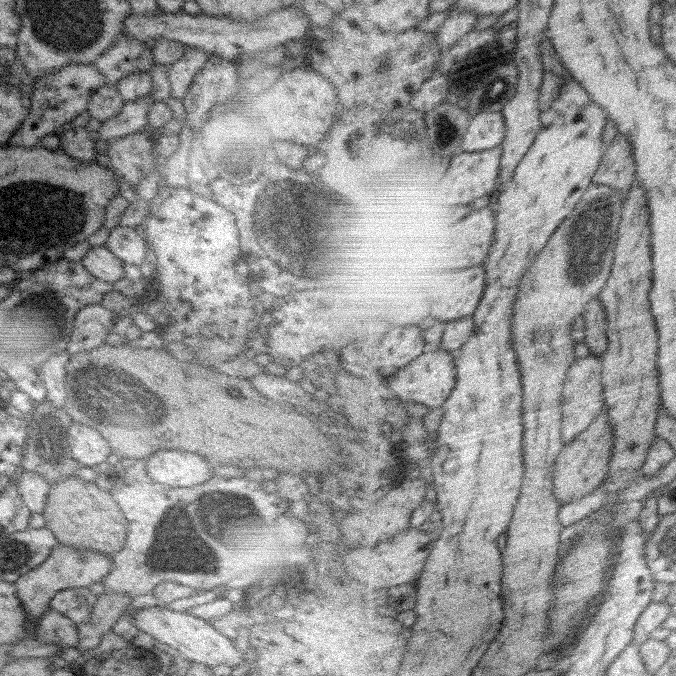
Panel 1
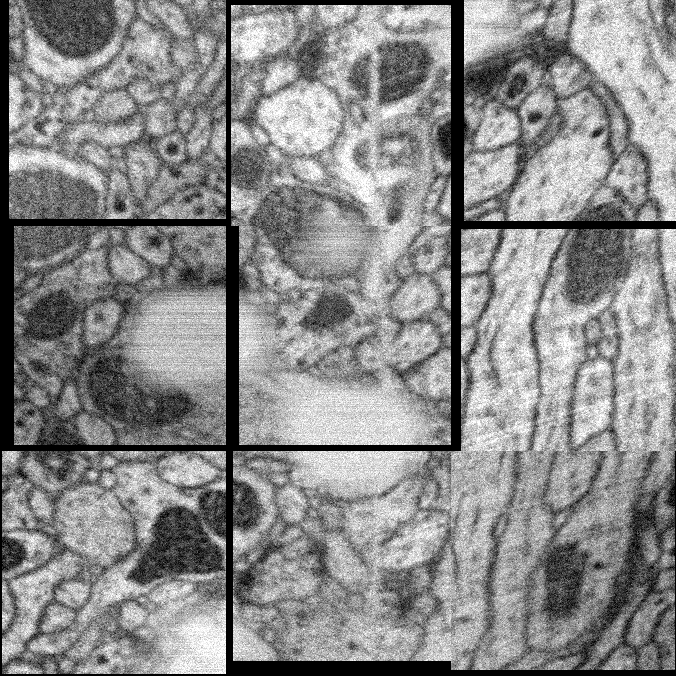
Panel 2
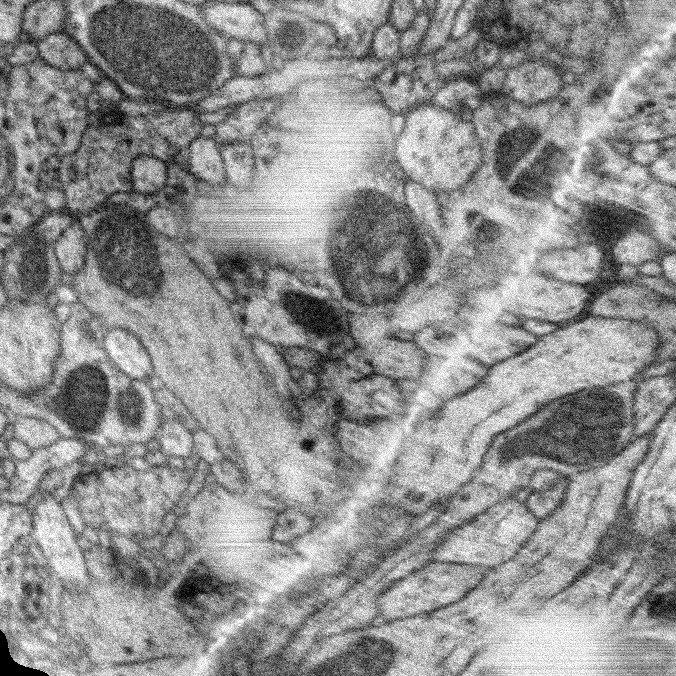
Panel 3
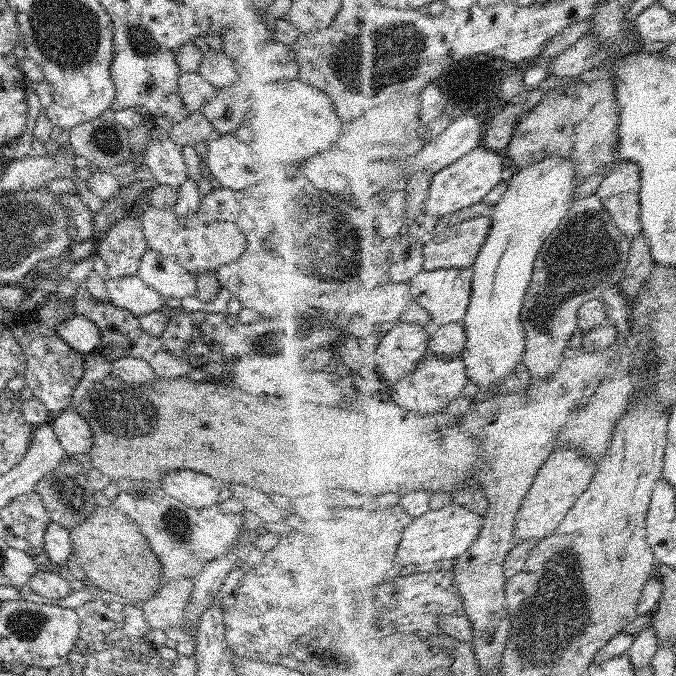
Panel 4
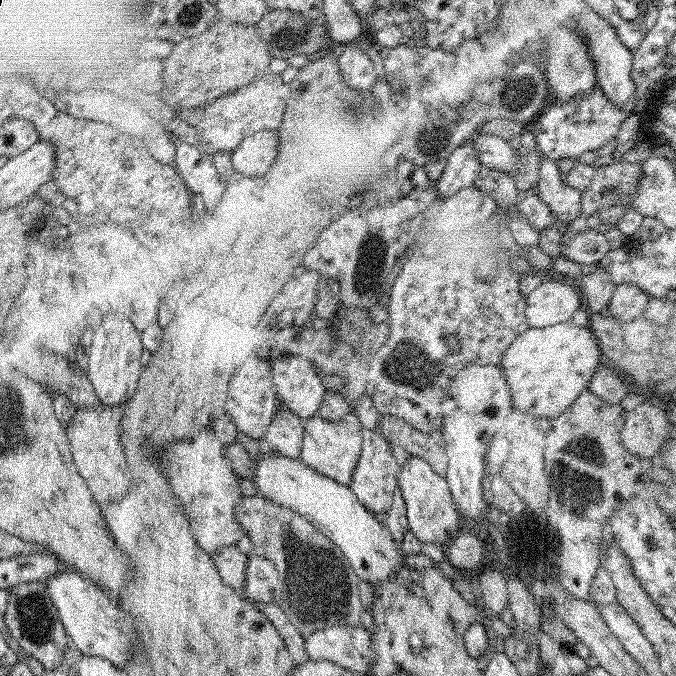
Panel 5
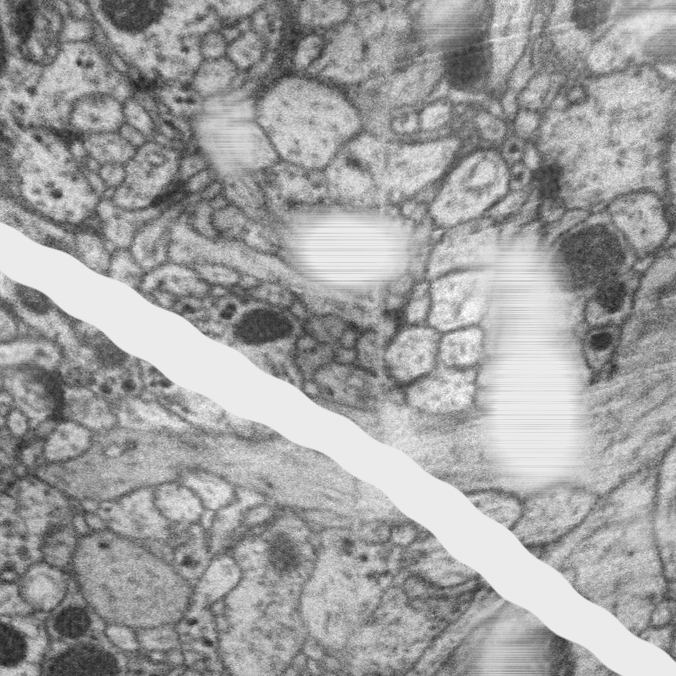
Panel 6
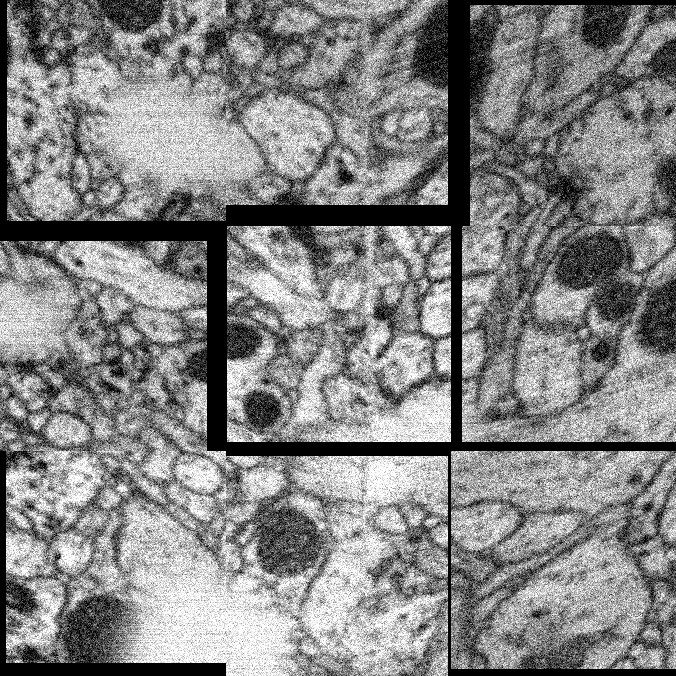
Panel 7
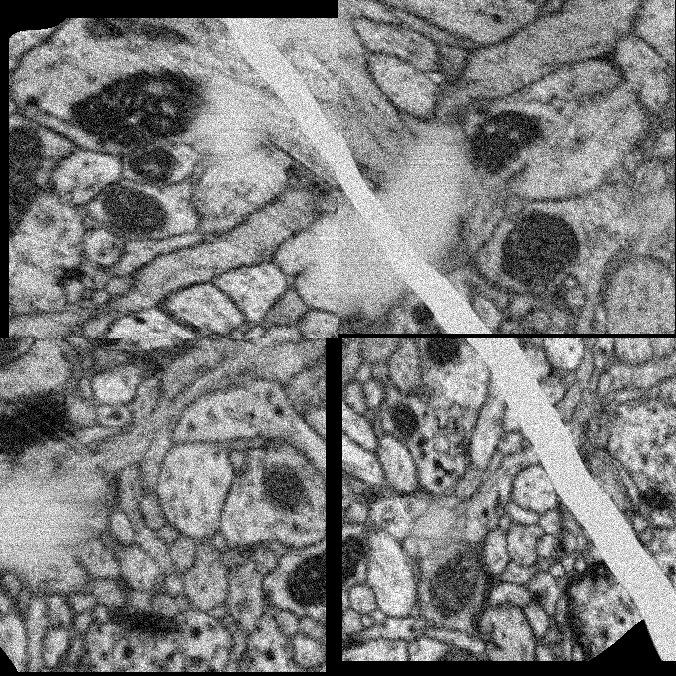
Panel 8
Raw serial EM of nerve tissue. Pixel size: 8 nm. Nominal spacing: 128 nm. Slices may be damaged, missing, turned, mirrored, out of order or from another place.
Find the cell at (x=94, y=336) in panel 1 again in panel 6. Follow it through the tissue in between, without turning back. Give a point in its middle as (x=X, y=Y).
(x=41, y=352)

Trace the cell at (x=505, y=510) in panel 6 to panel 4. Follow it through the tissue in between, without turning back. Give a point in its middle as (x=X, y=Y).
(x=447, y=535)

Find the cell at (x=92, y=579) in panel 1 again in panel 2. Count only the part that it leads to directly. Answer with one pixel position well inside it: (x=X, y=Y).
(x=32, y=592)

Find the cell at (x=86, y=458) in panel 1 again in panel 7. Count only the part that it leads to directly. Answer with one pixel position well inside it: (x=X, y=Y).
(x=64, y=430)

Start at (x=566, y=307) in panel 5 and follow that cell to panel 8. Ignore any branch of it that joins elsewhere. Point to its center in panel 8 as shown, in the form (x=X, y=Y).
(x=281, y=496)

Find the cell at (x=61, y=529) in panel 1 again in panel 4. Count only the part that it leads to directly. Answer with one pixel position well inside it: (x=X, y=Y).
(x=115, y=555)

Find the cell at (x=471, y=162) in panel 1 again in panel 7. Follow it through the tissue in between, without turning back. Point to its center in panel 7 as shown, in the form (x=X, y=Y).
(x=488, y=208)

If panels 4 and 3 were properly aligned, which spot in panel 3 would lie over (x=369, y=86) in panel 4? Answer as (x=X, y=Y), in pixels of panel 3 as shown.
(x=515, y=179)

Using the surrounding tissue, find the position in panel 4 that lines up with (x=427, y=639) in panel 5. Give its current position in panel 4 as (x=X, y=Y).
(x=586, y=137)

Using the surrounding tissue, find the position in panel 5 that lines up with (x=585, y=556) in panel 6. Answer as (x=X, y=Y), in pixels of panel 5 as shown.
(x=37, y=460)

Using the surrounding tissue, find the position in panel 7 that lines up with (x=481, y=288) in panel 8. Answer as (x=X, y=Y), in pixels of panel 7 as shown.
(x=287, y=472)

